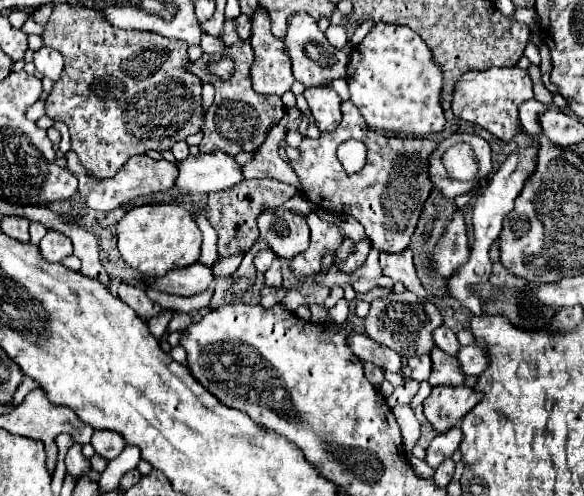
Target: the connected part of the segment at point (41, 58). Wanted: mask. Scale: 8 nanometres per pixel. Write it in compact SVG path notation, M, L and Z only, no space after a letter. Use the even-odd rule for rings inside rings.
M43 46L41 50L35 52L33 64L35 64L35 68L41 76L47 76L55 82L61 76L61 70L63 70L63 56L57 50Z

